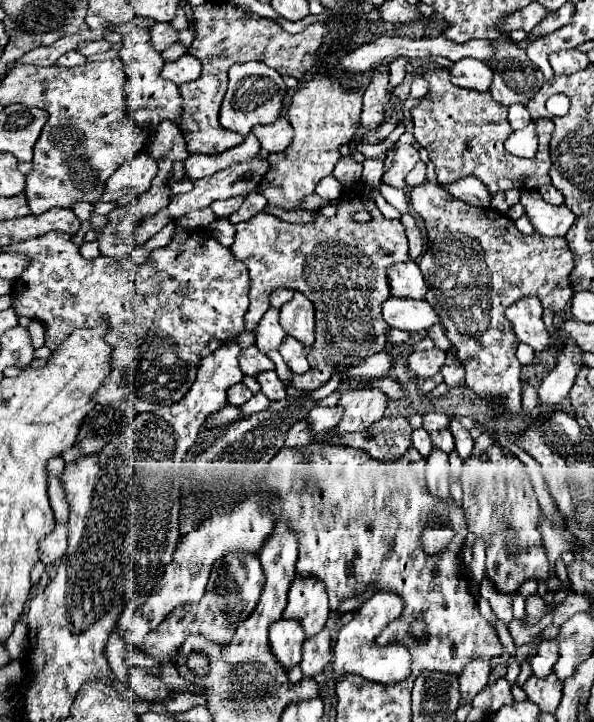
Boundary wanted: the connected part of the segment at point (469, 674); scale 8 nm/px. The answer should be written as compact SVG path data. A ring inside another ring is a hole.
M471 658L459 676L461 704L475 698L475 694L487 686L487 676L491 672L491 658Z

